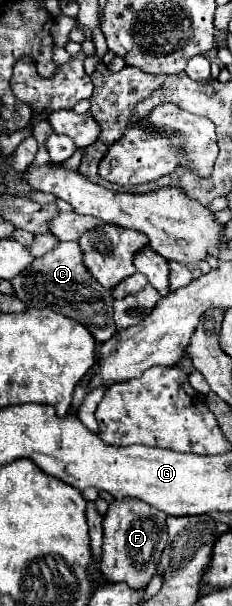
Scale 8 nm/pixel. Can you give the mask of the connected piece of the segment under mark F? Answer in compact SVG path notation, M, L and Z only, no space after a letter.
M121 499L113 501L105 513L103 519L103 555L99 569L105 573L105 579L111 583L125 581L127 585L147 585L153 577L161 549L167 541L167 529L165 529L167 515L155 509L153 505L147 505L145 501L137 499Z

